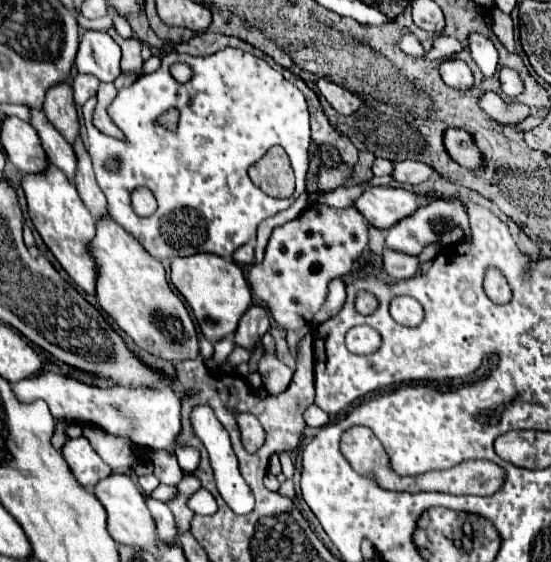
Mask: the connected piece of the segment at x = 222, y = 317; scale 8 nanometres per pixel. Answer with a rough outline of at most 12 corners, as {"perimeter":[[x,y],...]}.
{"perimeter":[[173,260],[171,282],[213,344],[235,334],[251,286],[233,260]]}

